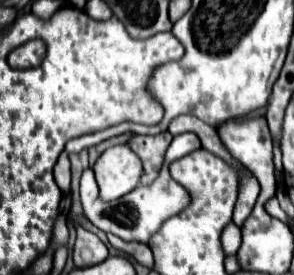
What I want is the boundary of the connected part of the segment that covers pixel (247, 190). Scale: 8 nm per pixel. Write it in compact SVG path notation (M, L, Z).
M244 169L242 171L242 181L240 181L240 195L238 195L234 217L232 217L232 221L238 223L238 227L242 227L244 221L246 221L246 217L252 213L252 207L256 203L258 193L260 193L258 181Z

